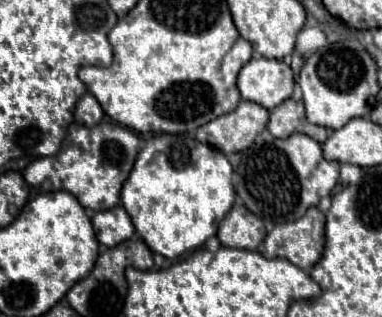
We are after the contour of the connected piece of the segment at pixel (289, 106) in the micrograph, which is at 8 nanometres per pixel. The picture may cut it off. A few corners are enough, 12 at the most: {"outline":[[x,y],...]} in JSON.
{"outline":[[286,99],[270,111],[274,137],[306,133],[324,143],[328,129],[308,123],[302,101]]}

